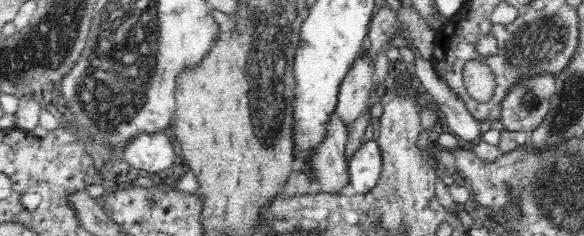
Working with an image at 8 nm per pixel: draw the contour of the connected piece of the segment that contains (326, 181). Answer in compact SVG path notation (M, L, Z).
M336 110L329 113L325 123L325 137L311 149L311 155L304 160L304 169L320 193L337 195L350 191L350 175L345 158L345 145L349 126Z

